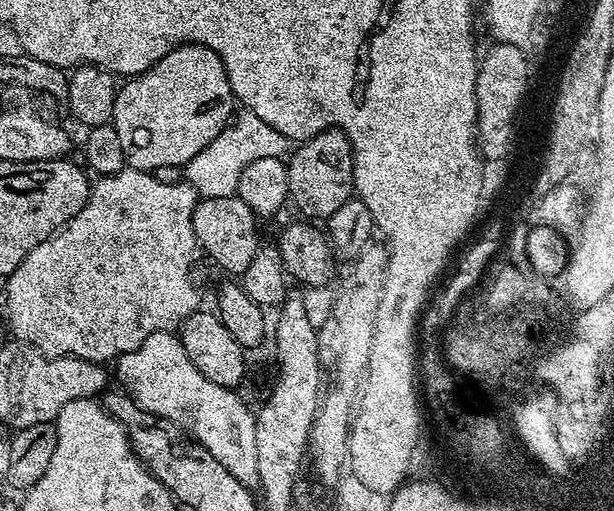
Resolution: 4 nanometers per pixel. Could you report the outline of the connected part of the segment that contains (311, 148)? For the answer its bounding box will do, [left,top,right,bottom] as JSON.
[287,130,354,220]

